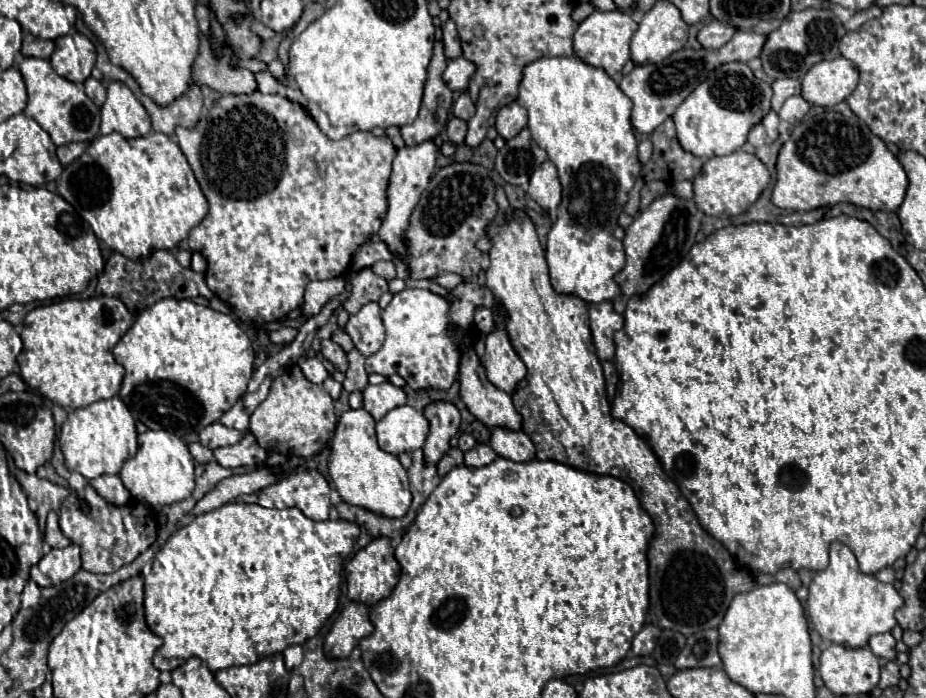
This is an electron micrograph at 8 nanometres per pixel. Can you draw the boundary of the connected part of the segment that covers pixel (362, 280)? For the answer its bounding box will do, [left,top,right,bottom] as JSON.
[344,269,388,313]

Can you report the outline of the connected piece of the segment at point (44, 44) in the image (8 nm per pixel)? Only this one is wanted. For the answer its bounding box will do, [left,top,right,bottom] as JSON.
[22,33,54,59]

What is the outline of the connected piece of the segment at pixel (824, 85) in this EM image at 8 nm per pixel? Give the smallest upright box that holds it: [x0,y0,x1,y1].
[802,57,858,107]

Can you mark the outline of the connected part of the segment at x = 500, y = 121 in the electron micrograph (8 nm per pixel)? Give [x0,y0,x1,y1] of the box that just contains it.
[496,101,528,141]

